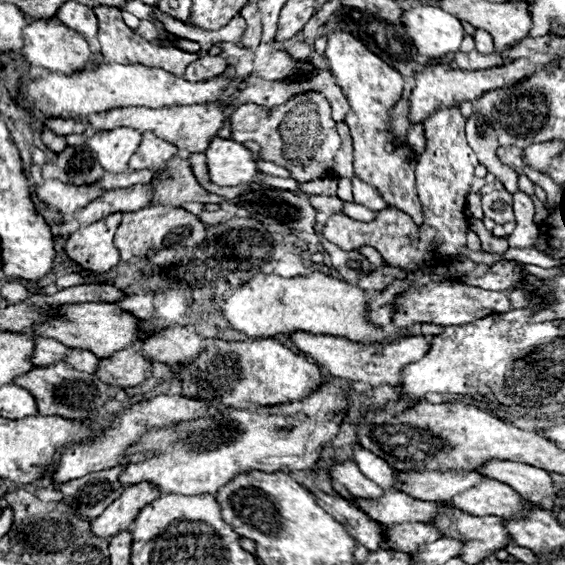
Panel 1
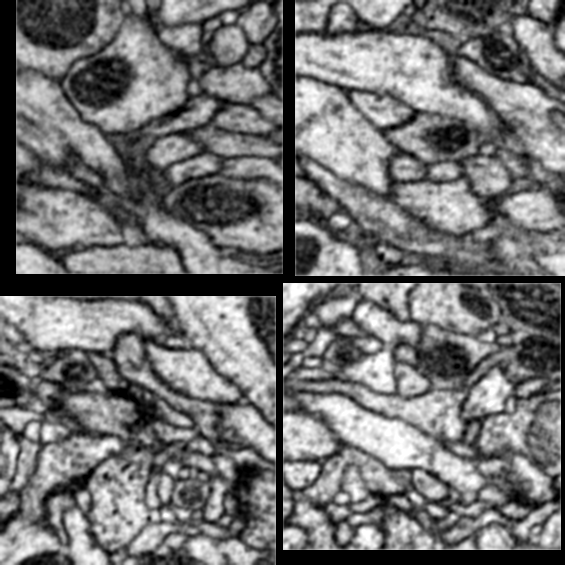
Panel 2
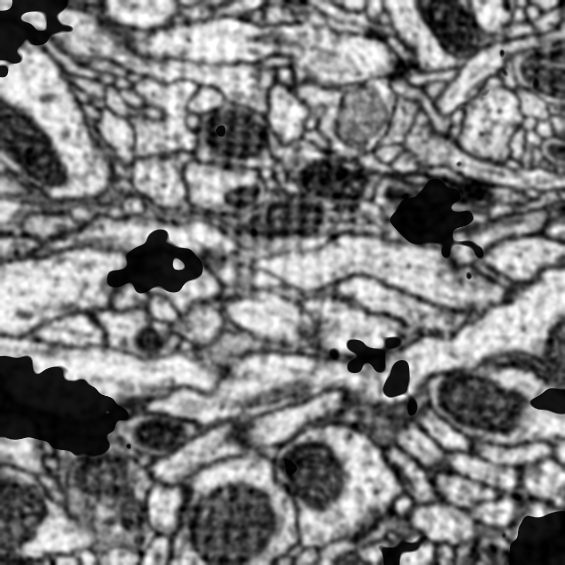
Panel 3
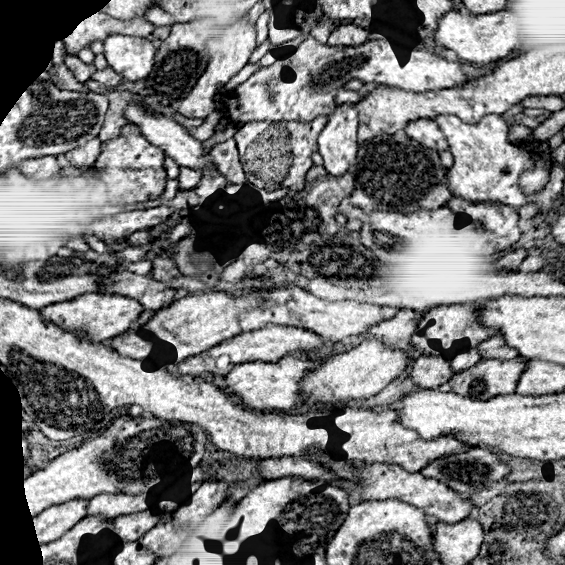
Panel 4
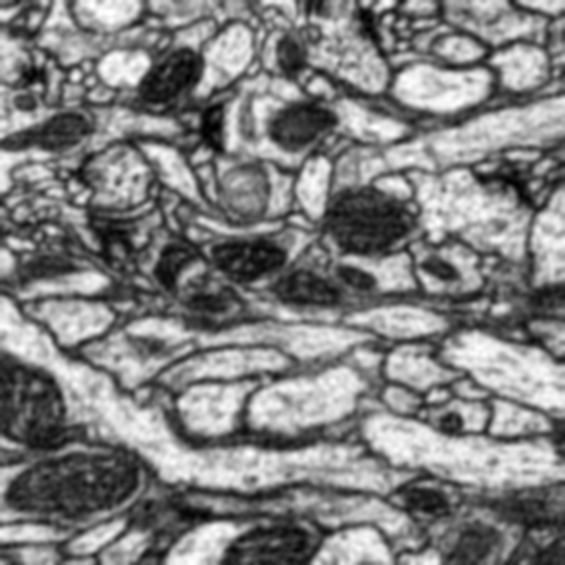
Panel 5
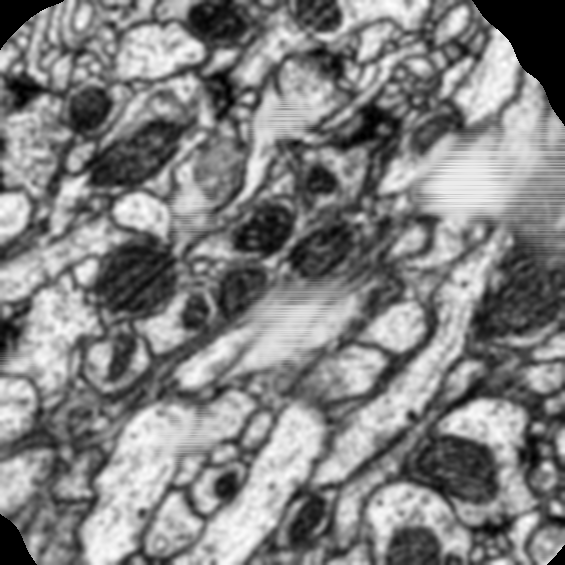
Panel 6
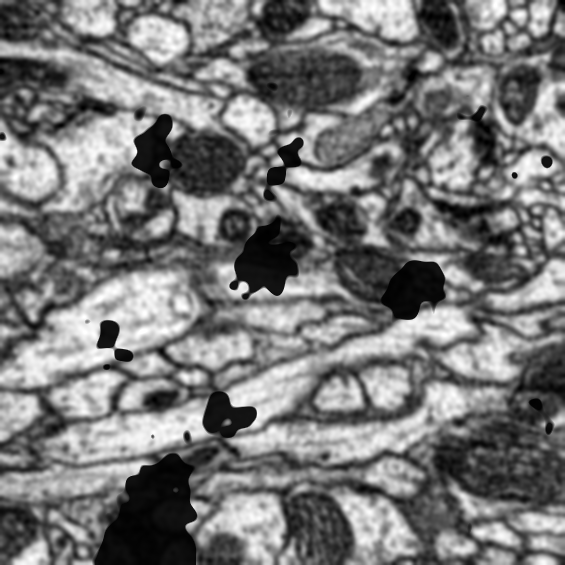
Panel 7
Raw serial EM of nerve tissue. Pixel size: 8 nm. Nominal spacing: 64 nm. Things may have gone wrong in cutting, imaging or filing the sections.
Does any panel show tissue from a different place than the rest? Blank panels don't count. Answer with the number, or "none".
none

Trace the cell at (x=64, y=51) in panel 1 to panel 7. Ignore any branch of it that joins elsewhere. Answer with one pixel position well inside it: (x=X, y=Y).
(x=161, y=39)

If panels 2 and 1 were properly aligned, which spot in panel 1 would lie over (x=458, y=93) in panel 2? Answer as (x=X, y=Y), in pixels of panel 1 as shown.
(x=77, y=440)

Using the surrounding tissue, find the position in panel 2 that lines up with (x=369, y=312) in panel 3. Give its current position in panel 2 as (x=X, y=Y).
(x=93, y=244)

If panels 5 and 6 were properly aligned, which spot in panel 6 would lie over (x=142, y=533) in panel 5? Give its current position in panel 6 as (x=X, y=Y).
(x=504, y=377)

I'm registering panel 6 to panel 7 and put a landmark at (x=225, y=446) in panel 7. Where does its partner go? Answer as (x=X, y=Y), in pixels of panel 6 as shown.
(x=326, y=480)

